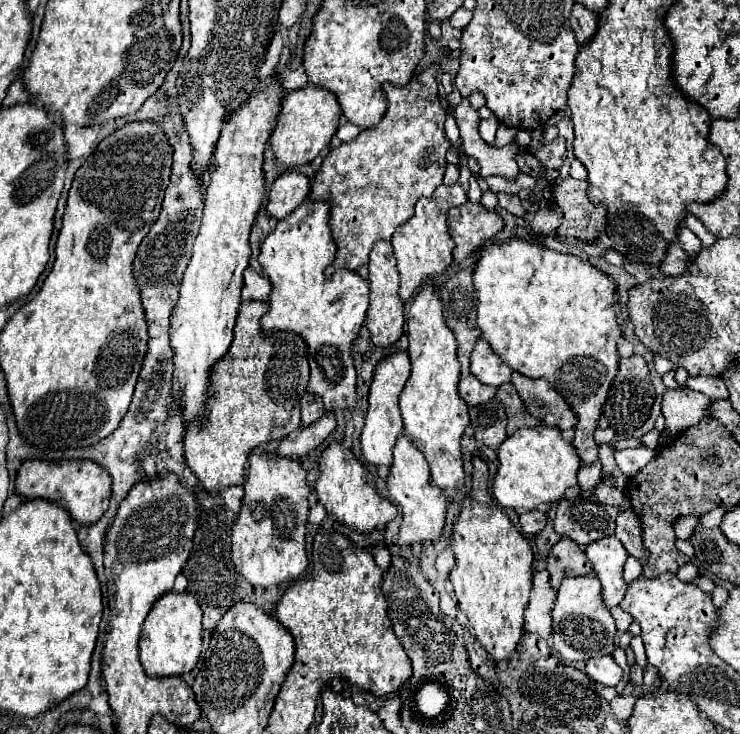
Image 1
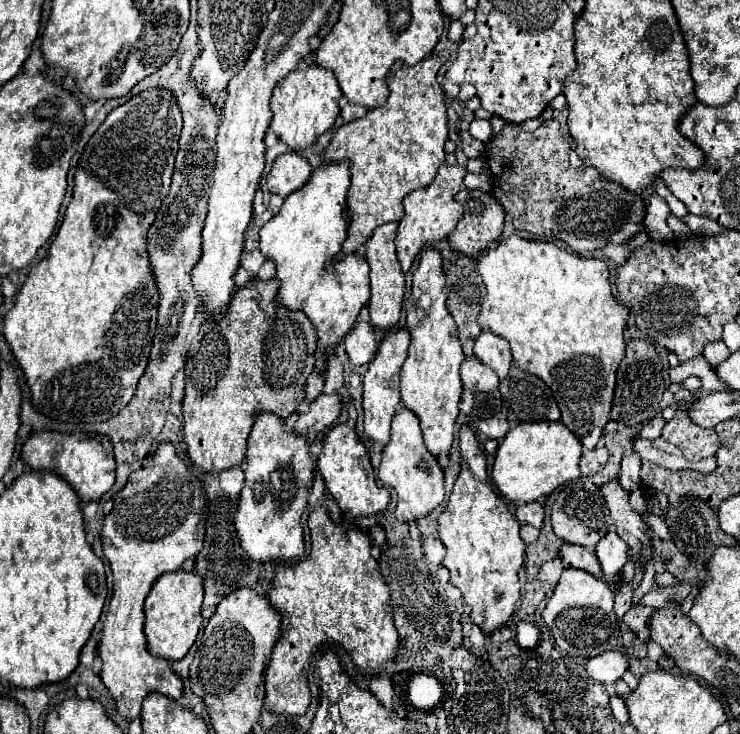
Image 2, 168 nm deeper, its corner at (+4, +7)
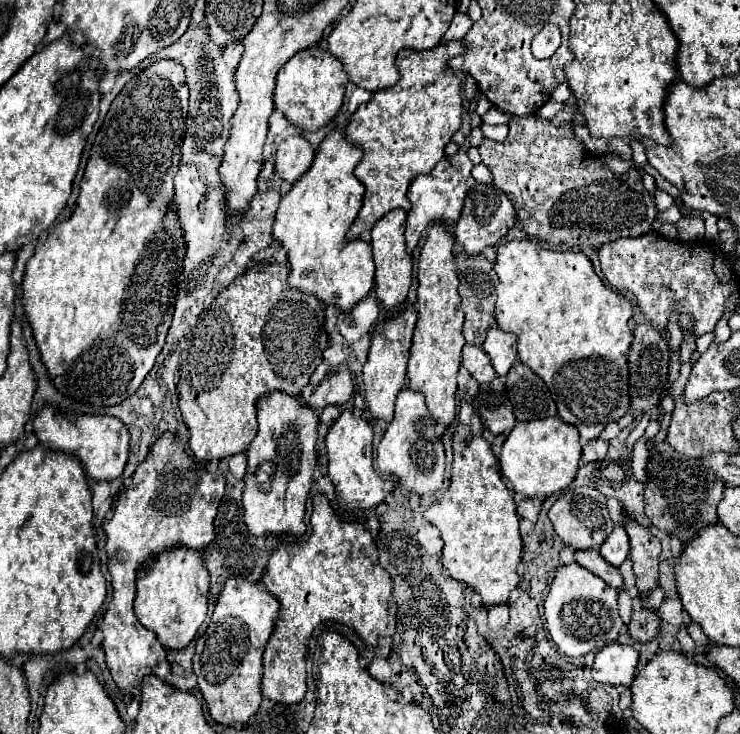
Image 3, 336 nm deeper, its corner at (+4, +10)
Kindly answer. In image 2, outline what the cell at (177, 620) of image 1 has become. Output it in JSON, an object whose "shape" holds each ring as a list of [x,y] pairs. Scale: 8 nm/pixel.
{"shape":[[[194,571],[166,573],[152,585],[152,591],[148,593],[144,603],[144,613],[146,613],[144,635],[146,635],[148,651],[152,655],[162,657],[166,661],[178,661],[188,653],[202,625],[202,617],[200,617],[202,595],[204,595],[202,579]]]}

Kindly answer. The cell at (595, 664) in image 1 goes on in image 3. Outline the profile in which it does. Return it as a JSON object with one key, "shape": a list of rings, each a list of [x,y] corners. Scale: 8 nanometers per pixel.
{"shape":[[[608,644],[594,660],[592,676],[596,682],[612,686],[630,686],[638,664],[638,652],[628,644]]]}

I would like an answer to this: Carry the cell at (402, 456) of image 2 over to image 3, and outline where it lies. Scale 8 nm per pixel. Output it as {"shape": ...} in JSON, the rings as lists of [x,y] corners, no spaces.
{"shape":[[[404,388],[396,400],[394,420],[386,428],[382,442],[378,444],[378,468],[382,474],[394,474],[402,486],[402,492],[408,496],[416,492],[420,496],[434,494],[442,488],[444,482],[444,446],[434,430],[436,422],[428,416],[424,404],[424,394]]]}

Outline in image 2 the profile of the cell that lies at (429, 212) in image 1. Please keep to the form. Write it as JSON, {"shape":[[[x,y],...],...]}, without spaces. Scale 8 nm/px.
{"shape":[[[444,163],[438,169],[436,179],[428,187],[416,189],[404,197],[404,217],[400,219],[396,229],[396,251],[398,251],[402,273],[408,273],[416,255],[420,255],[428,247],[436,247],[442,239],[446,239],[454,231],[456,223],[462,217],[460,203],[454,201],[454,195],[464,189],[464,175],[466,169],[460,167],[458,163],[456,165]]]}

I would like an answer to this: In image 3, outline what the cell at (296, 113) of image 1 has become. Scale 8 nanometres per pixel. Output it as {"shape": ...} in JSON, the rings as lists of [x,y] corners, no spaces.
{"shape":[[[318,46],[300,50],[278,72],[276,110],[280,110],[288,118],[288,122],[302,130],[318,130],[338,114],[348,80],[350,78],[344,72],[342,62],[328,50],[320,50]]]}

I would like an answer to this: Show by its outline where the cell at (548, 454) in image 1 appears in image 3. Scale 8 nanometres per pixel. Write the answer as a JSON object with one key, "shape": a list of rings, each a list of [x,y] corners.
{"shape":[[[554,416],[544,420],[518,422],[502,446],[500,468],[514,492],[522,496],[546,498],[556,492],[562,492],[572,484],[578,472],[580,456],[580,434],[576,432],[576,428],[572,428],[572,424],[566,424],[558,416]]]}

